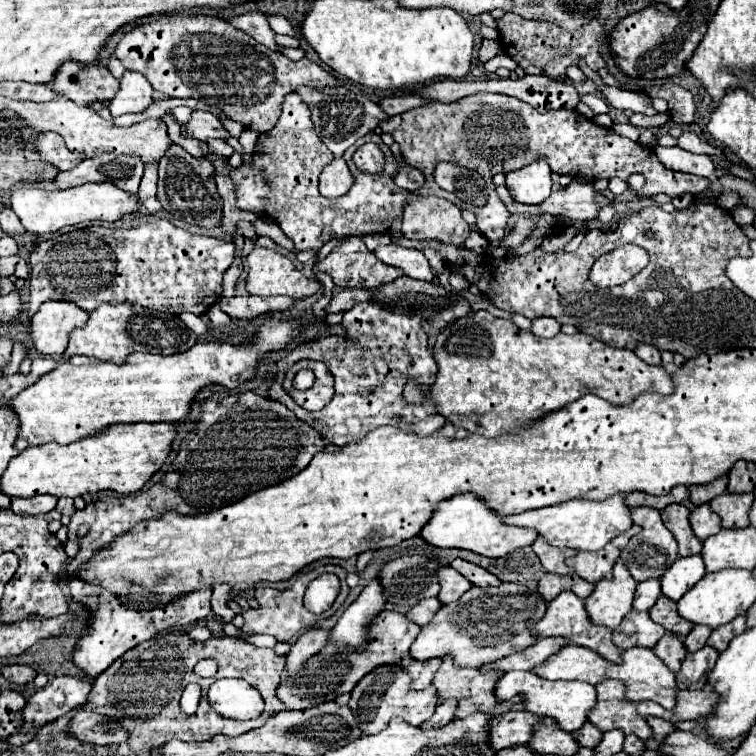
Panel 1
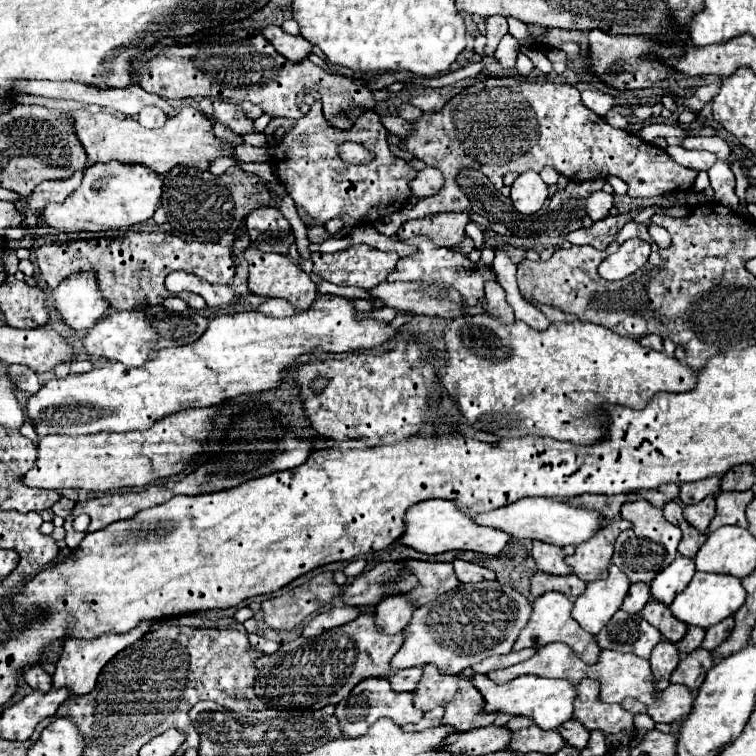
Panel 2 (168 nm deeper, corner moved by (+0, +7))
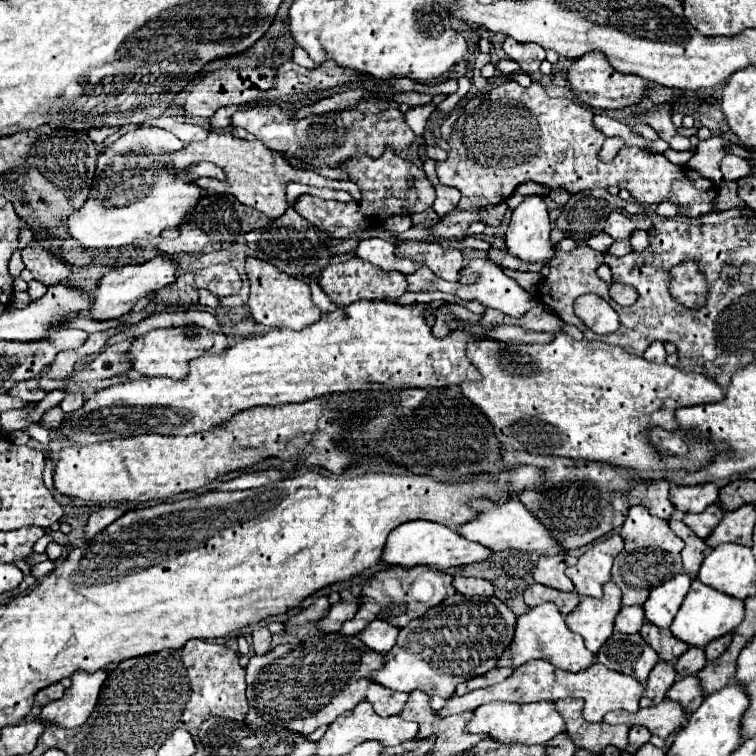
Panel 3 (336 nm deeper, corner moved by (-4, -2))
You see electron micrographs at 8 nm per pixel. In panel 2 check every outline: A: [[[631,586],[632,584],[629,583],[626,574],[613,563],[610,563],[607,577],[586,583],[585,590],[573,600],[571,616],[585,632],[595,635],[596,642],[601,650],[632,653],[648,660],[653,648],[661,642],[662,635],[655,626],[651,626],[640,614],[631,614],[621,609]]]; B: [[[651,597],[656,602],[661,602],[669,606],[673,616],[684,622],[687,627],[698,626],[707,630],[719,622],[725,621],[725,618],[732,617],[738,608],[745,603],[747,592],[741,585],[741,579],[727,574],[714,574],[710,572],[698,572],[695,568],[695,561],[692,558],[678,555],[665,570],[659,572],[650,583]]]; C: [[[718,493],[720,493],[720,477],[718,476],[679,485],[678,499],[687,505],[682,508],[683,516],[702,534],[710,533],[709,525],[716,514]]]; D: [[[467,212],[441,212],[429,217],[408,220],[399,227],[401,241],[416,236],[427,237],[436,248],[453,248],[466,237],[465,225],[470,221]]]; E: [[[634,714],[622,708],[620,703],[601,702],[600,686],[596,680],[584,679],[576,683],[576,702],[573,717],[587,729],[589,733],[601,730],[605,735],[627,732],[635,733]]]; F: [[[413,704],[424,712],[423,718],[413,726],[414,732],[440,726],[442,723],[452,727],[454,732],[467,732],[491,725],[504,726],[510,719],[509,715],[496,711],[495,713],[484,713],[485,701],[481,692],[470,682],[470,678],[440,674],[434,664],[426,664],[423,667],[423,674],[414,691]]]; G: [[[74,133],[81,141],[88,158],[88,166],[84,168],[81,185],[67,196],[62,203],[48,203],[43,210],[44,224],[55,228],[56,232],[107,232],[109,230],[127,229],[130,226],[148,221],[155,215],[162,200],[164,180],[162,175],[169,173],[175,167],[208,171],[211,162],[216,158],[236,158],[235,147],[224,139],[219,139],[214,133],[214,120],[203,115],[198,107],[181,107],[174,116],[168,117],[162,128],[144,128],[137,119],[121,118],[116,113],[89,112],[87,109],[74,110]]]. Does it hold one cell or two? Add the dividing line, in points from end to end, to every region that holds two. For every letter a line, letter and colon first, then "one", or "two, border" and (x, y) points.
A: two, border (620, 609), (606, 622), (595, 635)
B: two, border (695, 570), (686, 586), (669, 605)
C: two, border (715, 495), (709, 494), (701, 501), (687, 505)
D: one
E: one
F: two, border (424, 713), (440, 705), (444, 709), (442, 722)
G: two, border (88, 163), (107, 162), (111, 159), (136, 162), (153, 169), (160, 176)

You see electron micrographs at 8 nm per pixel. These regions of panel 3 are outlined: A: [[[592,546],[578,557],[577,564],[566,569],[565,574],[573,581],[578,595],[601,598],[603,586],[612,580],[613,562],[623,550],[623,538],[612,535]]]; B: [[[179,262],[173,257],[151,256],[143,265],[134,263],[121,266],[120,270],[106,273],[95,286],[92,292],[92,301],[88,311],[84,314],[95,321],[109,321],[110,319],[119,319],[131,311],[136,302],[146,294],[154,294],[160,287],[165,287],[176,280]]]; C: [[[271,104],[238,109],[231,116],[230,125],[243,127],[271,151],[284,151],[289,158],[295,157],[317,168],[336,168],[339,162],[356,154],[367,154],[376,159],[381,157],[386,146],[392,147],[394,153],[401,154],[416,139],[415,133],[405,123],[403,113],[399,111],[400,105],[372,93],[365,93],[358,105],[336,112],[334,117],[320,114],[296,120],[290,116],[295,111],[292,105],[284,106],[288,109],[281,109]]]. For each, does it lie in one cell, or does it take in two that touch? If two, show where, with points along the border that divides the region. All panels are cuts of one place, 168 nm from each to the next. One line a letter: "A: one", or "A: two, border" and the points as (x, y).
A: one
B: one
C: one

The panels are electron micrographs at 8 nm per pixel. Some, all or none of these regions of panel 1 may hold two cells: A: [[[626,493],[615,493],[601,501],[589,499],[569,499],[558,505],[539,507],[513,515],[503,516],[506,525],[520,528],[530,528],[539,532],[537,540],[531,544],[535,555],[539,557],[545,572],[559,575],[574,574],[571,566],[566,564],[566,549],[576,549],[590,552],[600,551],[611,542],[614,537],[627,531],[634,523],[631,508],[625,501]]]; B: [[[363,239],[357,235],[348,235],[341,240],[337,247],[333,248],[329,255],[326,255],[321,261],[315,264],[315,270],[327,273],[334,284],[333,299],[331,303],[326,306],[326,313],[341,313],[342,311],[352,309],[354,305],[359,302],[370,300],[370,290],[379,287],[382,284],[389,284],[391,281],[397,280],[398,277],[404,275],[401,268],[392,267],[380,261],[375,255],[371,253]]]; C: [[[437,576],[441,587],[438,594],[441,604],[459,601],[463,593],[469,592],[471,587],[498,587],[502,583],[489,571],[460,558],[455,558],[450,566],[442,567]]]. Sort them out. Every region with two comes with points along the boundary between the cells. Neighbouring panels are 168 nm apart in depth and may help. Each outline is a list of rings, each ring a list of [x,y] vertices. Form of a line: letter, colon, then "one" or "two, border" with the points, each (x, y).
A: two, border (539, 536), (541, 535), (555, 547), (566, 548)
B: two, border (336, 288), (361, 287), (369, 290)
C: two, border (449, 566), (452, 566), (474, 585)

